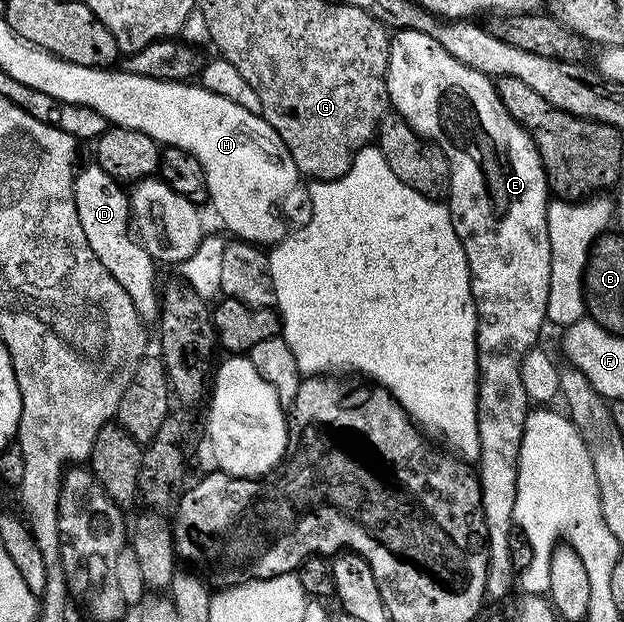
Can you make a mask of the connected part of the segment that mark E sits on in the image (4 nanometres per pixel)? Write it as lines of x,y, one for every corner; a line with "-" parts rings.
399,30
390,39
386,69
386,97
389,105
410,127
429,142
435,142
450,165
448,205
452,228
460,236
468,260
470,291
478,313
478,456
476,473
482,489
482,515
486,521
488,580
486,596
492,603
506,598
514,586
516,571
512,564
510,529
515,529
514,504
518,487
520,440
528,413
520,364
527,352
539,345
542,326
547,325
548,284
552,272
552,252
548,240
548,179
538,155
534,138
504,108
498,87
489,74
481,74
456,60
432,36
415,30

